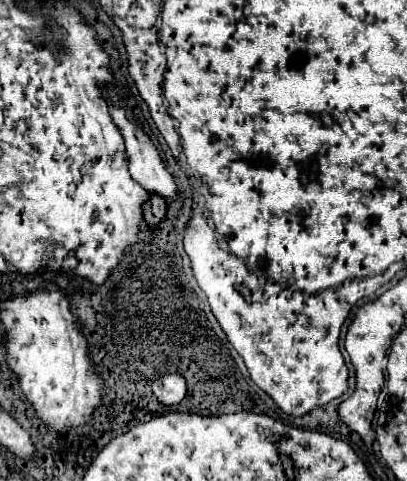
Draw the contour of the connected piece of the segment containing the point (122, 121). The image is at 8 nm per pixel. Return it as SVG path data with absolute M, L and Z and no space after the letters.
M110 102L110 116L112 116L114 124L118 126L118 130L120 130L122 138L124 138L126 152L128 152L128 166L130 166L132 178L134 178L140 186L144 186L144 190L164 196L166 202L174 200L174 198L176 198L174 178L172 178L172 176L168 174L168 170L164 168L162 158L160 158L160 154L158 154L158 148L154 146L154 142L150 140L150 136L144 132L144 126L140 124L140 120L128 120L128 110L116 106L114 102Z

